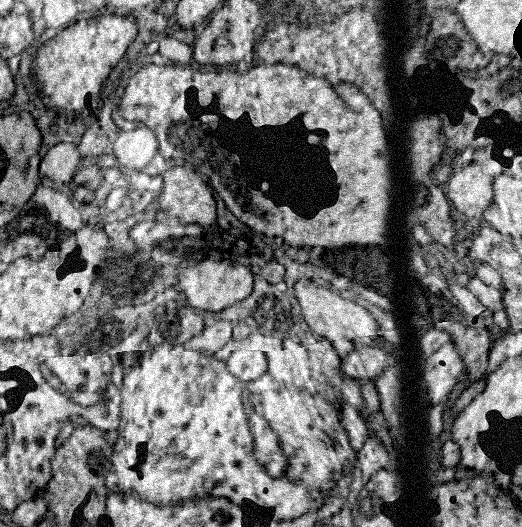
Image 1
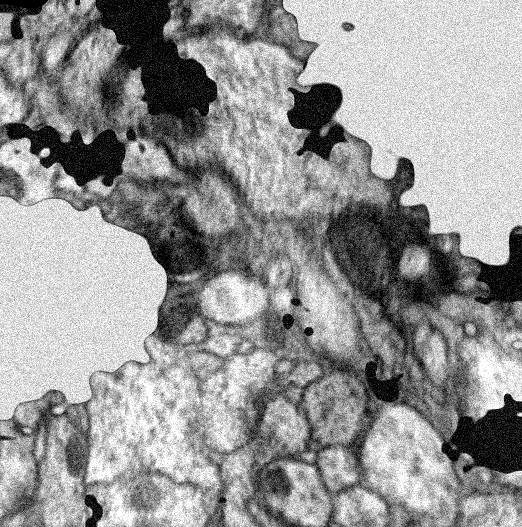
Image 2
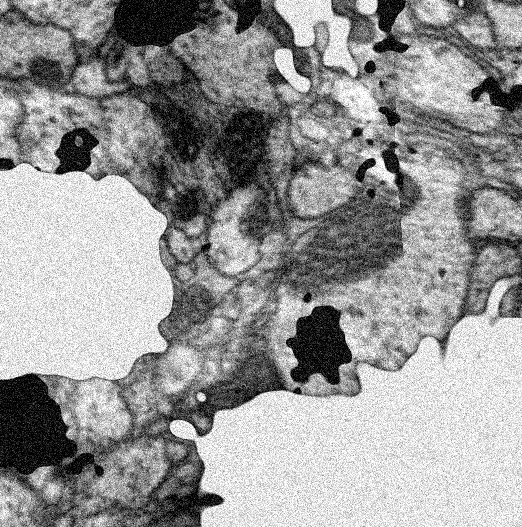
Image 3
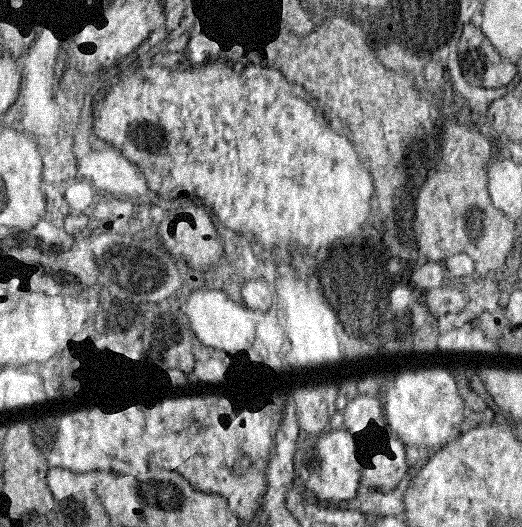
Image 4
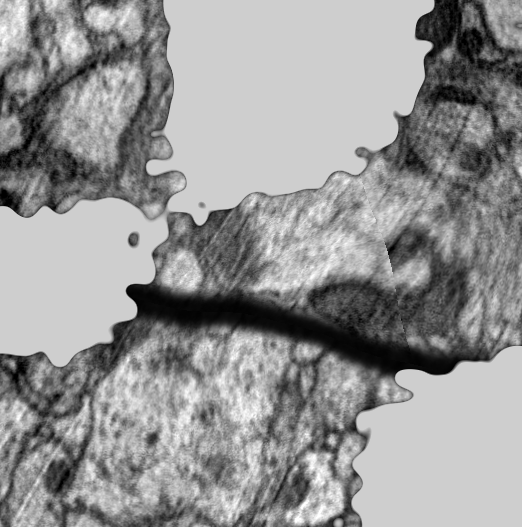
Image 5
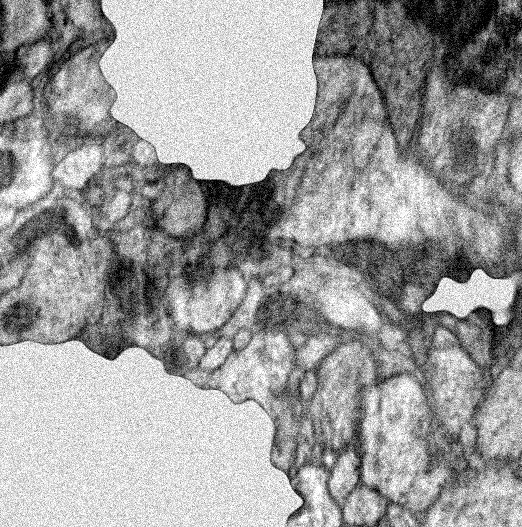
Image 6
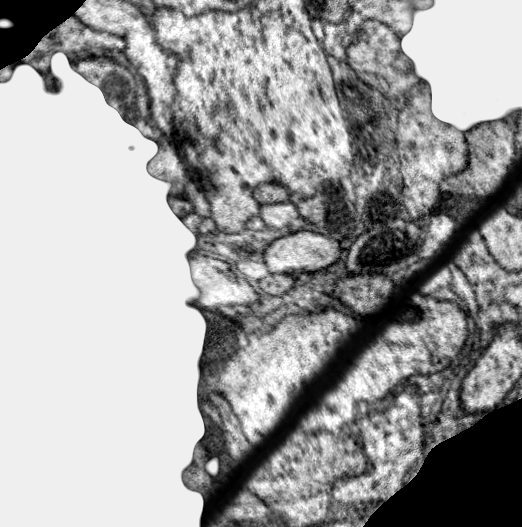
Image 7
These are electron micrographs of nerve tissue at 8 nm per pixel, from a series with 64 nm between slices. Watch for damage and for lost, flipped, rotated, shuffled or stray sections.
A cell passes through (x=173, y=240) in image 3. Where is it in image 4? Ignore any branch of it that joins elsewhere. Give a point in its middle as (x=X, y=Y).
(x=214, y=373)

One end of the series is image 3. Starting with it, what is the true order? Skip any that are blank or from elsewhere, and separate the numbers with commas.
3, 6, 5, 1, 2, 7, 4

